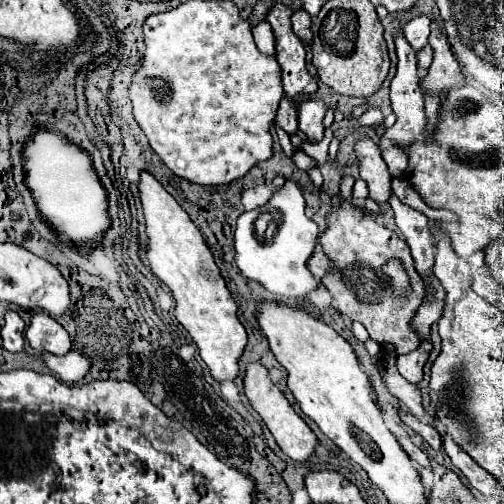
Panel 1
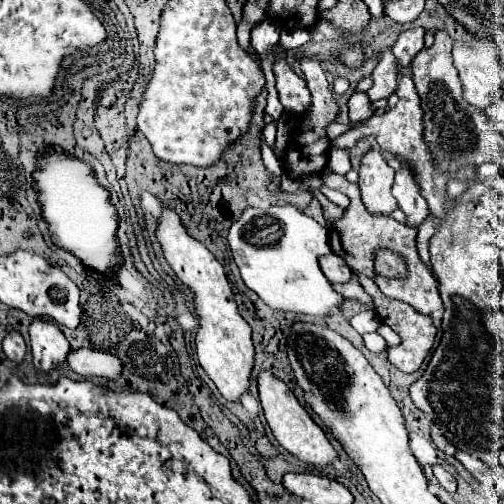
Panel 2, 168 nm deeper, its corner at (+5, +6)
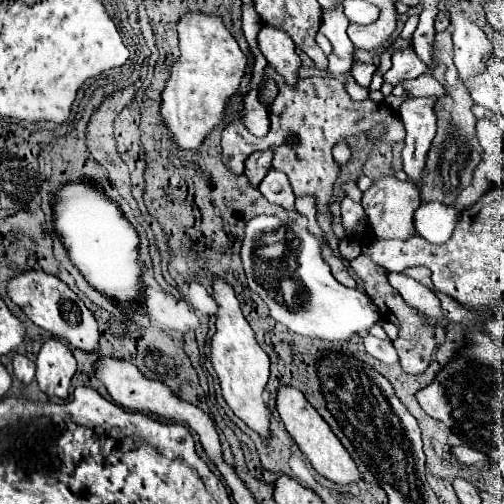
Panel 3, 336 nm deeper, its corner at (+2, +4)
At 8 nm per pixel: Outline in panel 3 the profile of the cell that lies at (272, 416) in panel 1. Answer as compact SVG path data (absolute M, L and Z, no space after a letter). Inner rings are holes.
M279 387L277 389L277 411L279 417L287 429L287 433L295 439L297 447L301 449L301 453L311 461L313 469L327 477L333 483L339 485L347 485L347 483L355 483L361 479L361 473L357 471L355 461L351 459L351 455L347 453L347 449L341 445L341 441L333 435L333 431L329 429L329 425L323 421L323 417L309 405L309 401L305 399L305 395L295 389L295 387Z

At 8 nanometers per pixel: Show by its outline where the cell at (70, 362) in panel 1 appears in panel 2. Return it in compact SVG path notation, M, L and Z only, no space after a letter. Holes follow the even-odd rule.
M78 349L70 351L68 365L72 371L76 371L82 377L102 377L110 381L118 381L124 363L116 355L96 351L96 349Z

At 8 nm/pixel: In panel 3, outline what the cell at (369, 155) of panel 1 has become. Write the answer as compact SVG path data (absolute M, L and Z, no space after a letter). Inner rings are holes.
M391 175L379 177L373 185L363 193L361 205L365 207L371 233L379 239L407 239L415 233L413 229L413 213L421 205L421 197L417 195L417 187L409 181L399 181Z

